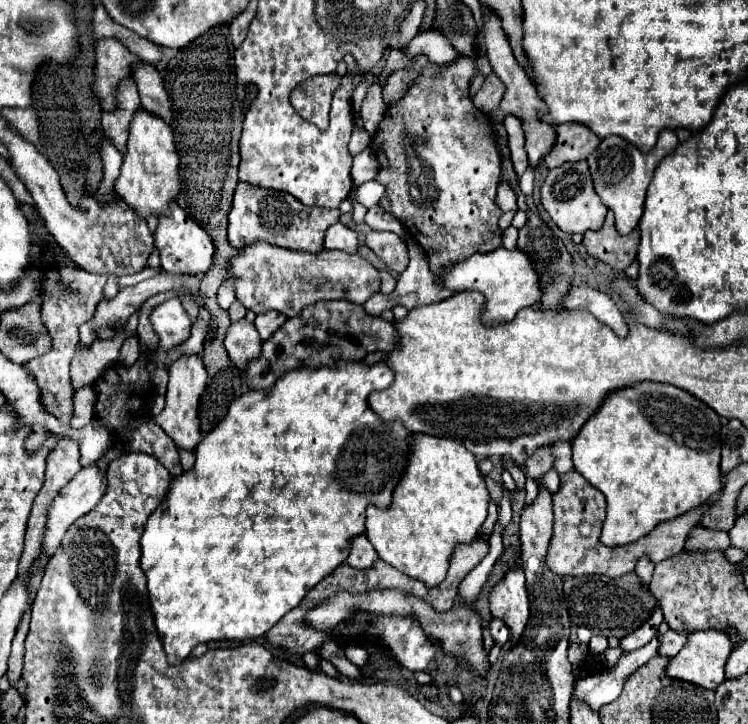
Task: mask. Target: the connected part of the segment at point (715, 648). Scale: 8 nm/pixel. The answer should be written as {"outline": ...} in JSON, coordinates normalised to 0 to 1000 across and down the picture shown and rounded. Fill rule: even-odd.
{"outline":[[[936,870],[936,873],[925,873],[920,878],[920,887],[914,890],[914,895],[896,909],[890,931],[898,936],[909,936],[909,939],[920,939],[930,948],[955,953],[957,948],[963,948],[968,942],[968,917],[973,914],[973,906],[979,903],[979,887],[973,881],[971,873],[960,873],[960,870]]]}

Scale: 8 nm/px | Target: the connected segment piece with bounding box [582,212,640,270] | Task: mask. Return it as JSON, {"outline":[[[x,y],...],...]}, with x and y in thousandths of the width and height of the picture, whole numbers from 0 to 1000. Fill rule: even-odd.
{"outline":[[[813,293],[802,318],[781,320],[778,340],[791,356],[810,362],[821,373],[837,373],[845,365],[845,359],[850,359],[853,334],[853,318],[842,320],[840,326],[829,326],[821,315],[821,298],[818,293]]]}

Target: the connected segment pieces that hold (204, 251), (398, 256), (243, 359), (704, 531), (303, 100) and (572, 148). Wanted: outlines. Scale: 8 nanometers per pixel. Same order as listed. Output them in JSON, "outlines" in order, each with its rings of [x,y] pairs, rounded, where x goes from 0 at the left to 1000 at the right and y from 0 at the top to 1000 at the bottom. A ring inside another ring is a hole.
{"outlines":[[[[233,279],[227,282],[227,293],[219,298],[211,298],[211,315],[206,320],[206,340],[214,348],[217,373],[233,376],[233,378],[267,378],[275,376],[283,365],[286,340],[281,326],[249,298],[249,293]]],[[[495,320],[489,326],[489,340],[516,365],[519,373],[537,378],[545,367],[545,345],[540,331],[524,320]]],[[[324,439],[324,442],[307,448],[307,453],[302,459],[302,467],[299,467],[299,478],[305,483],[307,497],[321,511],[326,511],[329,500],[348,489],[350,470],[342,459],[342,450],[337,445],[332,445],[329,439]]],[[[928,729],[917,746],[914,760],[920,762],[947,762],[947,760],[971,760],[976,754],[973,735],[957,735],[947,729]]],[[[428,102],[406,110],[388,130],[388,141],[393,152],[406,166],[417,169],[422,177],[436,180],[441,171],[444,127],[449,127],[455,110],[457,108],[452,102]]],[[[749,171],[741,174],[741,180],[743,193],[738,199],[738,207],[730,213],[730,232],[781,221],[802,199],[802,191],[778,171]]]]}

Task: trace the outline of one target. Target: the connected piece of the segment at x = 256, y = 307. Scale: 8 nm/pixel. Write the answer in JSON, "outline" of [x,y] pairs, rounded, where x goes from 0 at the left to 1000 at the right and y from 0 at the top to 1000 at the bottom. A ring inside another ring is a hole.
{"outline":[[[342,334],[316,356],[307,359],[305,384],[318,384],[316,412],[337,431],[350,434],[358,428],[380,431],[385,439],[396,436],[406,423],[414,423],[425,414],[468,414],[487,420],[508,398],[505,373],[479,351],[430,345],[425,351],[393,348],[382,343],[364,340],[358,334]]]}

